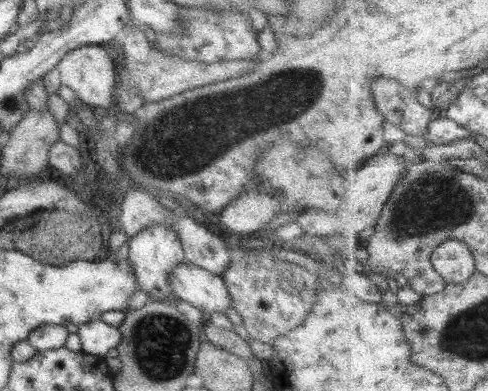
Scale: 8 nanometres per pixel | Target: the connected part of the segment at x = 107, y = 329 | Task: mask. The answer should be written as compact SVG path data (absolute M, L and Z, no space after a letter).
M101 319L87 320L77 325L76 334L81 342L81 350L86 354L103 357L110 348L120 342L121 334L115 326L110 326Z

